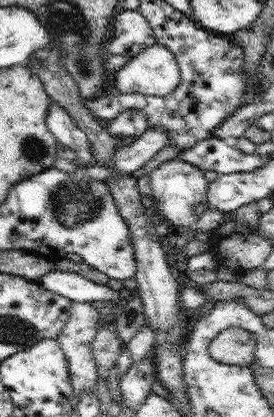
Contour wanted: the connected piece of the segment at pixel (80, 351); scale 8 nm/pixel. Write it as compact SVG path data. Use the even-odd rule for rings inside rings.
M75 301L69 310L70 316L66 321L64 329L58 335L57 342L65 352L65 357L69 362L69 373L75 393L81 397L86 391L97 391L97 380L99 372L96 361L94 360L92 345L96 333L98 333L98 310L89 302Z

